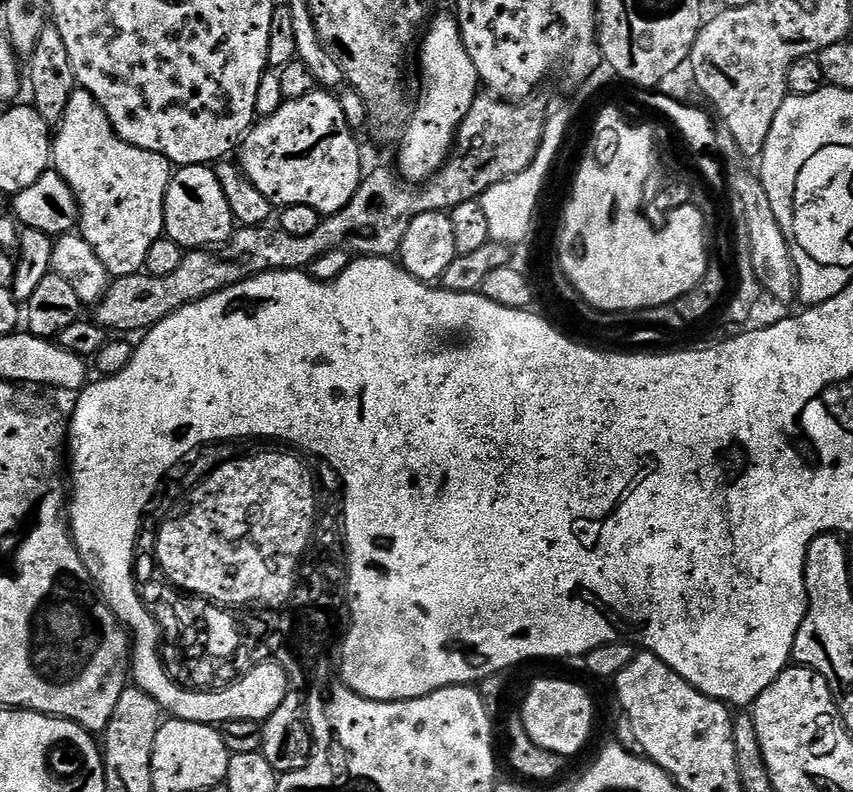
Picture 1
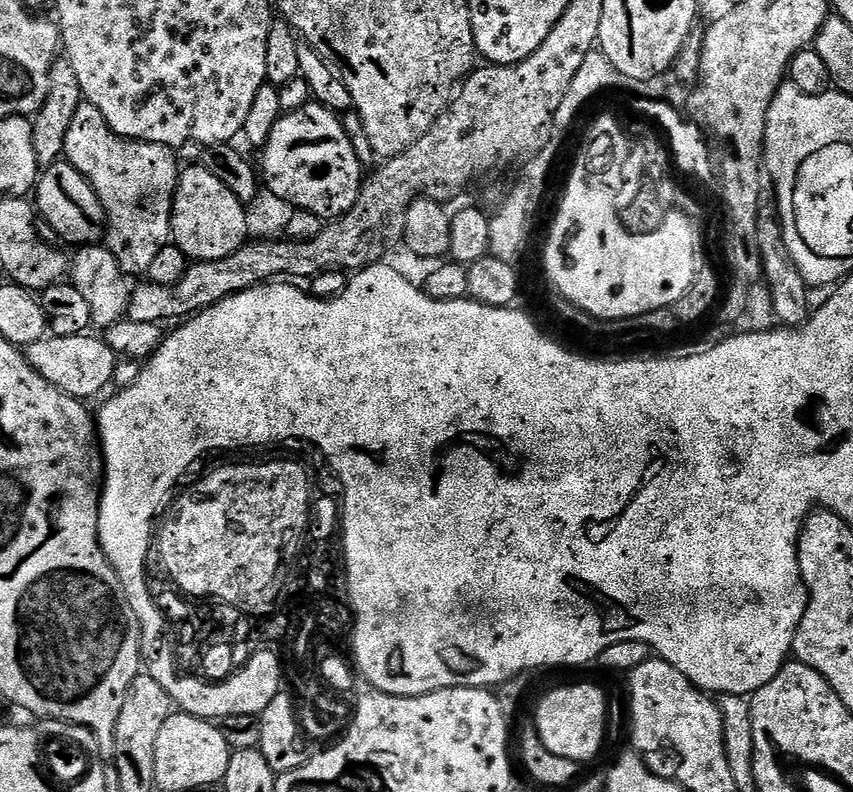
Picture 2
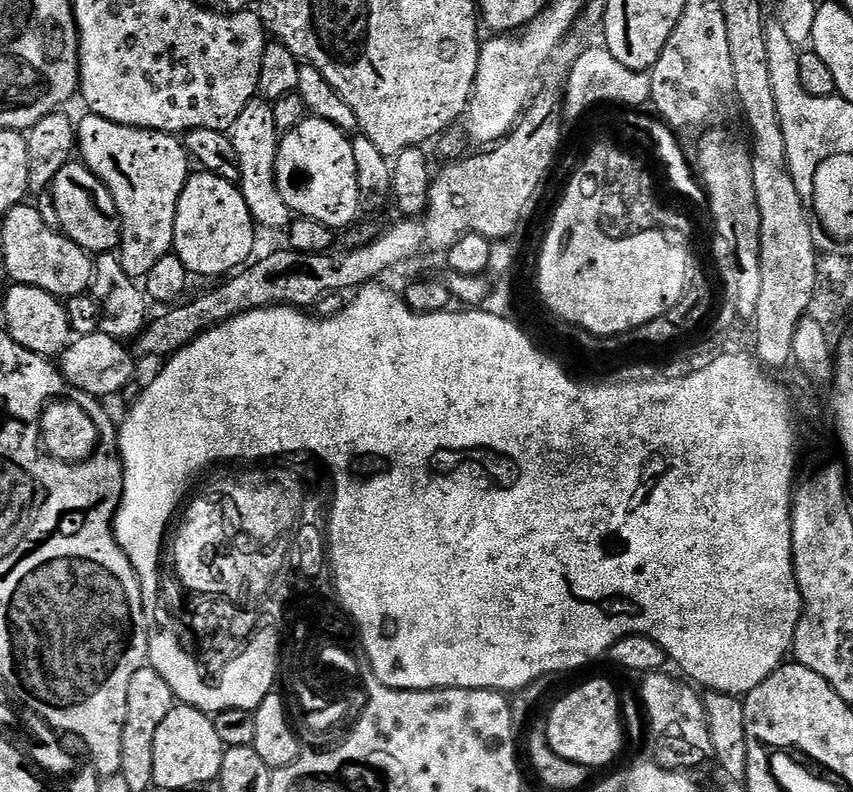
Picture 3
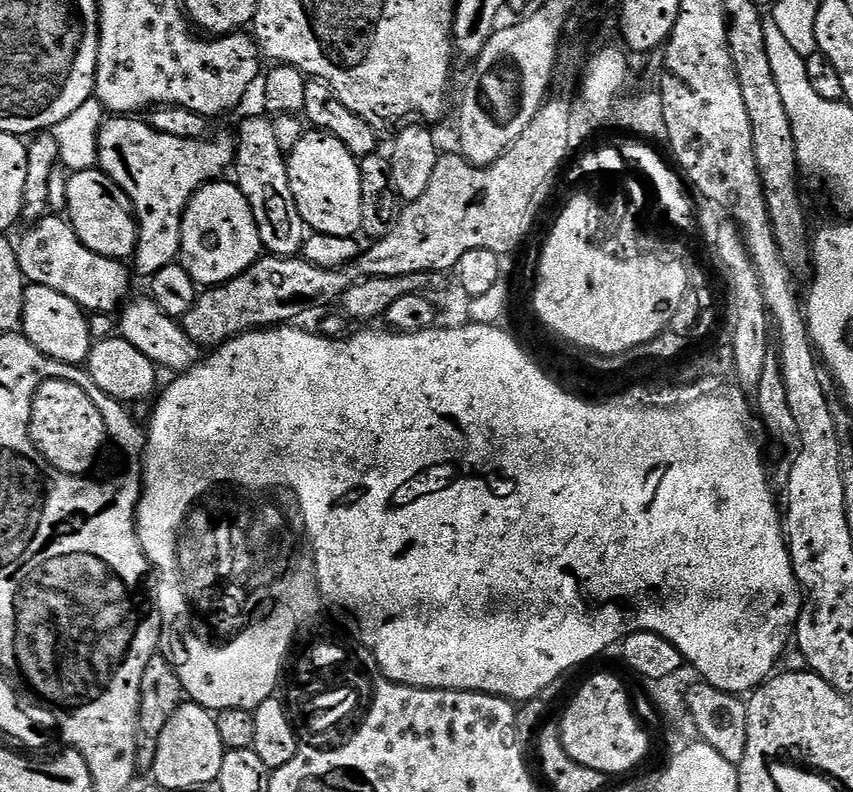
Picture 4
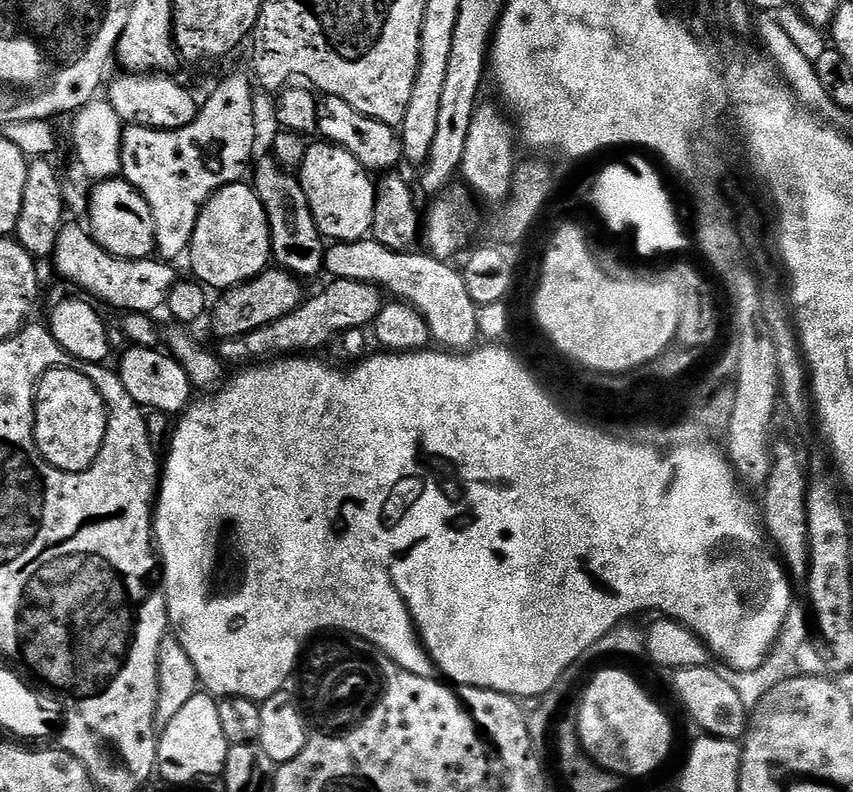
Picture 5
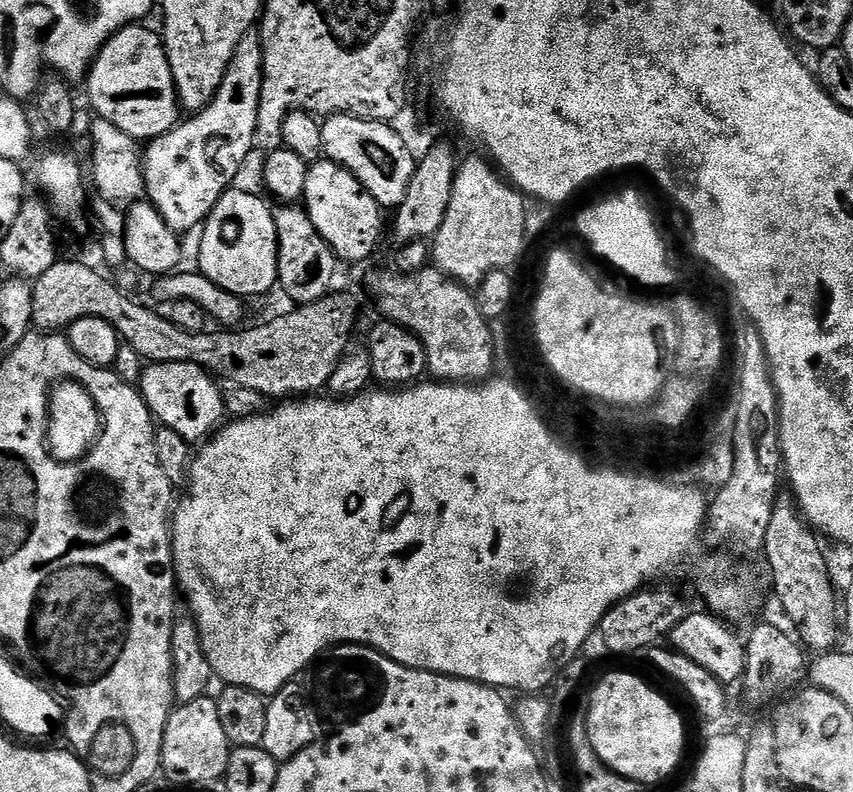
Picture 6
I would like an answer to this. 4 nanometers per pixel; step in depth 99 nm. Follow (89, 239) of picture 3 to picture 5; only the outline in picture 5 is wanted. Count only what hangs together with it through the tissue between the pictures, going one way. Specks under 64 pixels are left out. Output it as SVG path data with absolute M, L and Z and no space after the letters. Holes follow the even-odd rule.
M123 178L99 181L94 188L96 189L88 200L88 221L86 221L92 239L98 241L110 254L123 260L149 259L155 253L156 239L154 238L154 218L150 214L150 206L146 198L142 198L140 191L130 187L127 180Z

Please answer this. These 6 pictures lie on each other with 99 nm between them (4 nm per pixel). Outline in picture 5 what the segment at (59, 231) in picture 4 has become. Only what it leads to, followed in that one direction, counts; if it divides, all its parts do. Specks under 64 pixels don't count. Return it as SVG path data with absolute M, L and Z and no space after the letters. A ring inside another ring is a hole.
M65 223L59 234L57 242L50 257L50 263L56 267L56 272L64 280L69 280L76 288L81 288L93 301L101 300L104 304L109 304L112 308L117 308L120 314L156 314L156 311L163 309L168 302L170 290L178 283L178 275L171 263L159 258L149 258L146 260L123 260L114 254L110 254L96 240L93 240L89 229L76 224Z

